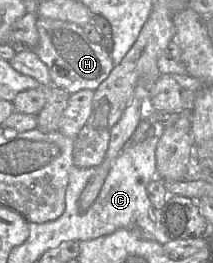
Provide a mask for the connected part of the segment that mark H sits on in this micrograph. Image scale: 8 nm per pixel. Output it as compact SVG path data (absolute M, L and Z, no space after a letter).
M39 16L36 26L39 43L34 51L48 67L54 86L63 88L70 94L82 89L95 90L114 68L110 53L99 44L91 42L81 26Z

